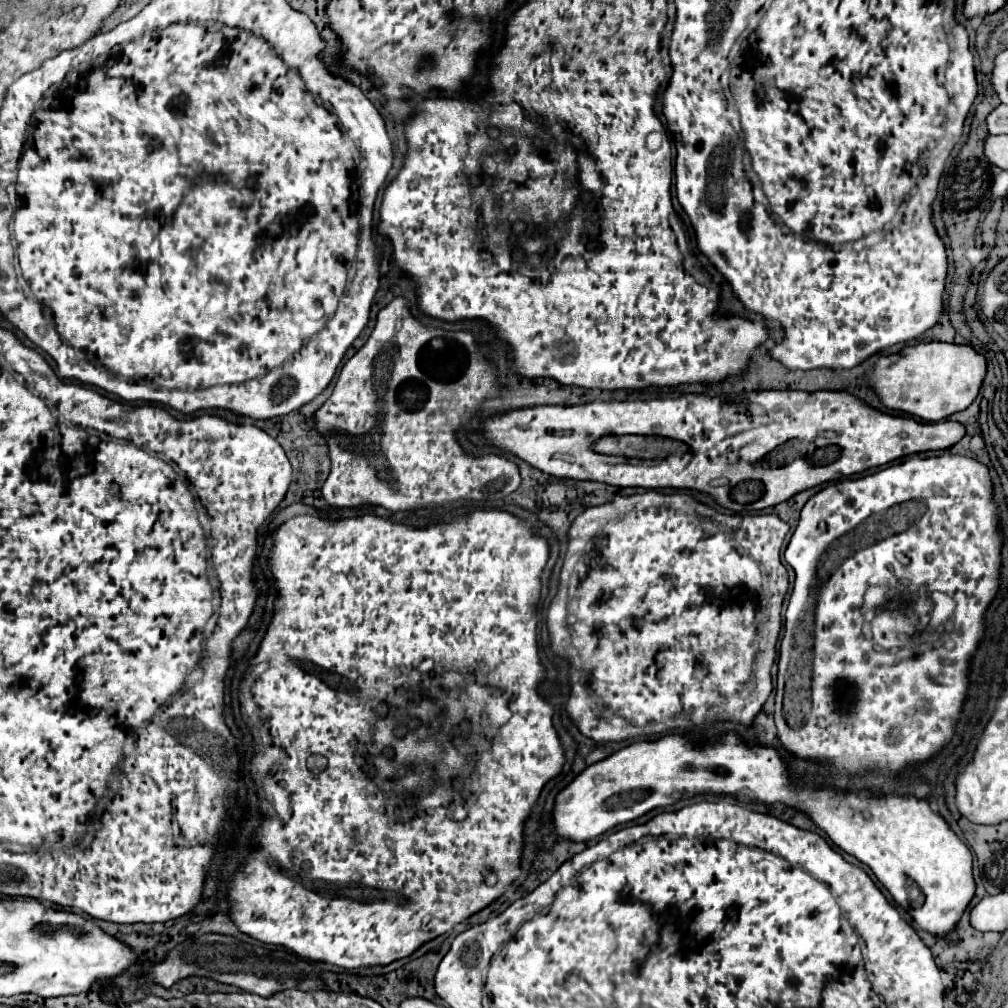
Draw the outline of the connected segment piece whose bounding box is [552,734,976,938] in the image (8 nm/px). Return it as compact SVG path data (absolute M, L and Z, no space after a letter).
M682 734L664 736L656 742L636 742L584 768L554 798L554 834L572 842L588 842L654 808L664 808L704 792L734 794L742 802L760 800L772 804L782 800L800 808L834 844L870 866L892 898L934 938L946 938L974 898L972 854L928 802L906 794L872 796L866 792L854 794L796 786L776 750L746 746L736 734L726 734L702 748Z

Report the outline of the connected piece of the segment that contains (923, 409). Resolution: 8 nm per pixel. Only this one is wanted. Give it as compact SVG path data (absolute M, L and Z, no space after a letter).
M926 342L904 348L894 364L890 364L890 356L880 358L874 372L870 372L870 386L888 408L936 422L952 416L954 412L966 410L976 400L986 376L986 368L986 358L972 346Z

